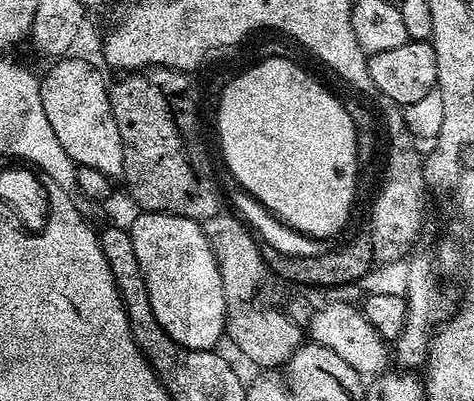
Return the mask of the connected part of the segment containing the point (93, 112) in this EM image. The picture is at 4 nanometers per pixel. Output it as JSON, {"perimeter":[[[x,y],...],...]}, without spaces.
{"perimeter":[[[65,55],[53,60],[49,64],[52,66],[48,74],[40,77],[40,94],[46,120],[54,130],[58,143],[62,143],[66,155],[70,155],[77,166],[94,167],[102,171],[102,175],[113,179],[123,178],[122,135],[118,135],[118,123],[110,107],[110,85],[107,80],[104,82],[105,70],[99,64],[91,65],[84,57],[72,56]]]}

